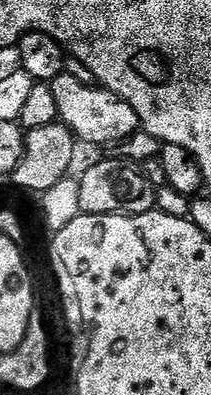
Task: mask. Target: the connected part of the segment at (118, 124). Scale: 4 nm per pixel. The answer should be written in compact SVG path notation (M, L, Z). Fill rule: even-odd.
M66 72L50 82L54 100L58 107L59 124L65 125L77 142L88 145L109 145L115 147L134 135L141 128L138 115L126 99L114 95L108 89L97 86L83 86L81 80L74 79Z

